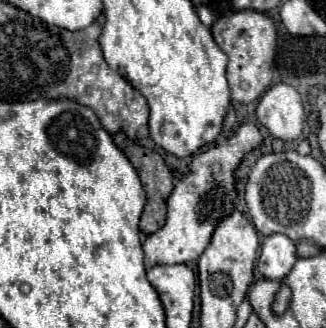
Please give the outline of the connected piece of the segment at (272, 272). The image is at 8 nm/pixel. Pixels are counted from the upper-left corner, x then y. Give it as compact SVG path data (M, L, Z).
M286 234L266 236L258 258L258 272L270 280L282 280L298 260L296 246Z

